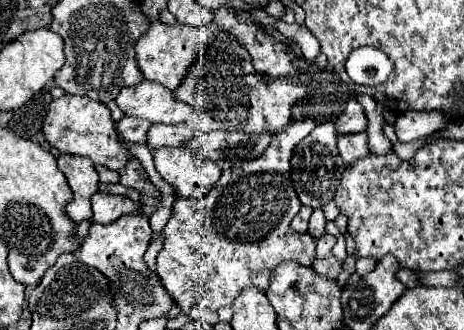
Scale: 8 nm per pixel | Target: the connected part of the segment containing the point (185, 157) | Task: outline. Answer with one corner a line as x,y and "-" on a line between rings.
162,147
152,151
154,165
162,179
182,197
204,197
220,179
220,167
202,159
190,147

